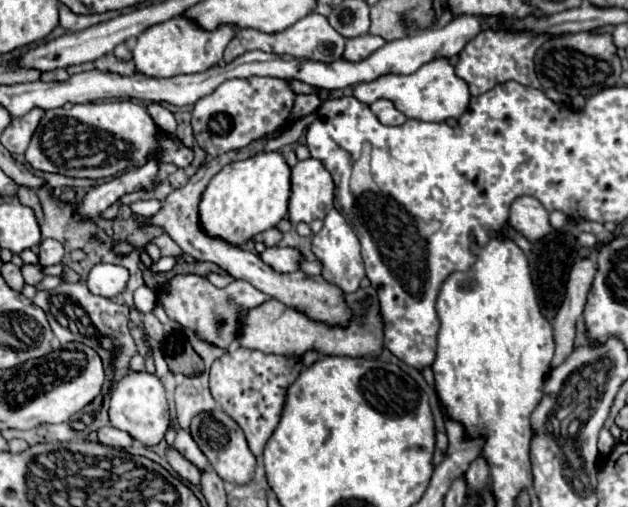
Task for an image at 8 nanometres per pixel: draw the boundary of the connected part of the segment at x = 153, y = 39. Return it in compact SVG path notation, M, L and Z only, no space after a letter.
M176 16L168 22L150 26L144 34L138 36L134 48L134 64L138 72L154 78L170 78L178 74L196 74L204 72L222 62L222 52L236 34L236 26L218 26L216 30L196 30L192 22L184 22L184 18Z

